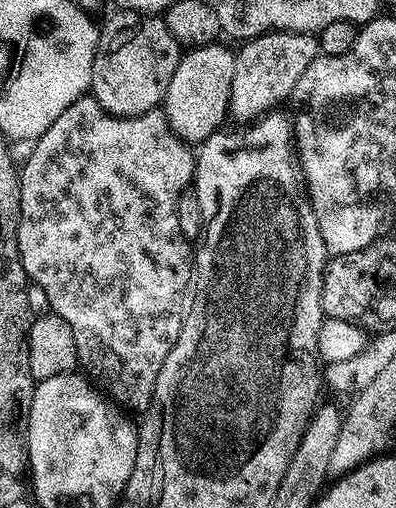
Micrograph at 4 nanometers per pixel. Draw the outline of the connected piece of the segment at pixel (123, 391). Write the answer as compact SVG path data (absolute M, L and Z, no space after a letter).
M90 94L79 96L56 121L46 134L42 134L31 145L32 153L28 161L23 161L20 174L20 217L18 218L18 254L26 270L29 281L42 290L46 290L49 309L63 318L66 326L74 330L74 342L78 350L78 364L86 373L87 379L109 400L129 413L147 413L152 404L152 391L158 382L162 362L166 354L178 342L182 330L186 297L190 292L192 273L194 271L194 252L189 241L184 239L178 226L178 202L185 192L189 191L196 175L196 158L193 149L180 140L178 134L164 117L163 111L147 112L141 116L111 116L104 107Z

